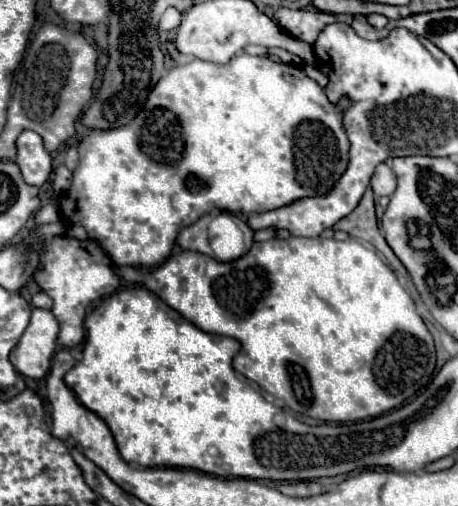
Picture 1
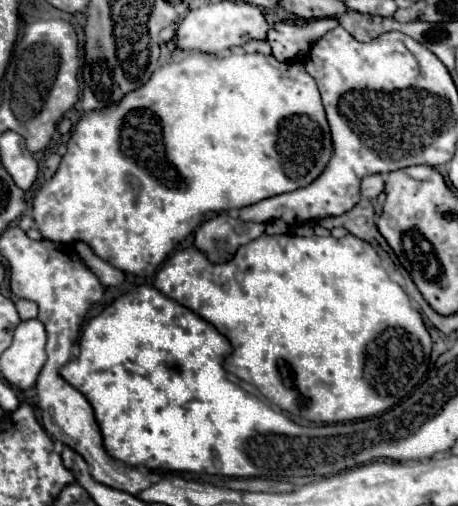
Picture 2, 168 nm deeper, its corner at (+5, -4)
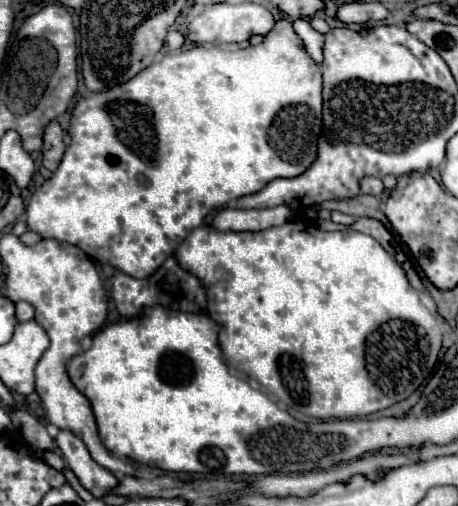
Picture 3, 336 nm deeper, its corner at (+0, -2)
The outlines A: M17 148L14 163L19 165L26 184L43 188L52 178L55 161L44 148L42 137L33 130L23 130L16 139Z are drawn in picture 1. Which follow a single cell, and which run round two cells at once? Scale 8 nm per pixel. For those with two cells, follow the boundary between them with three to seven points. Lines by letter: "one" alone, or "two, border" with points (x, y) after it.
A: one

